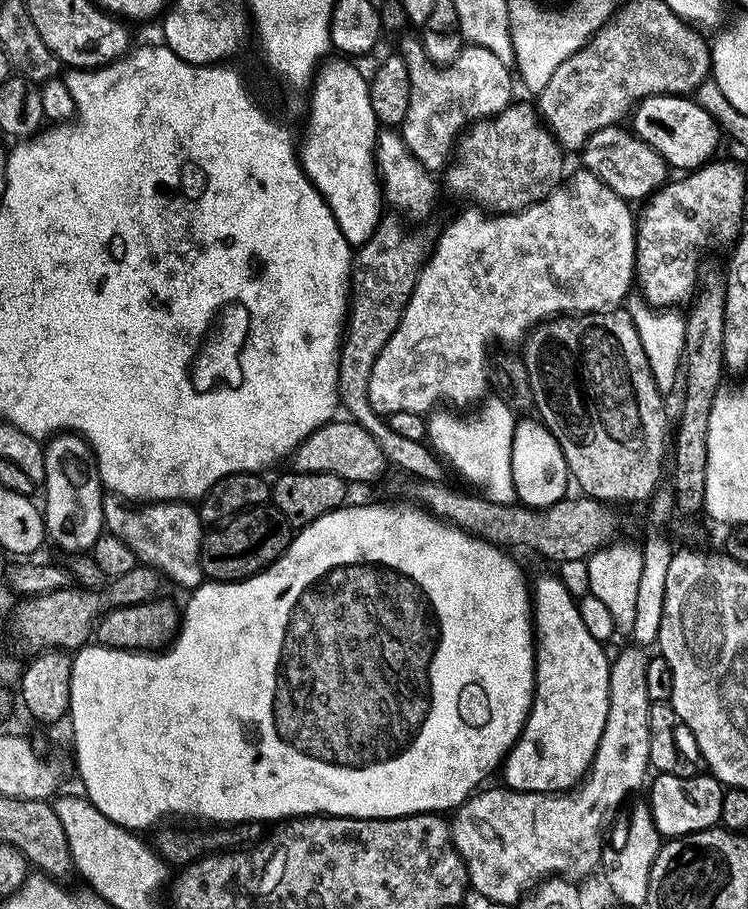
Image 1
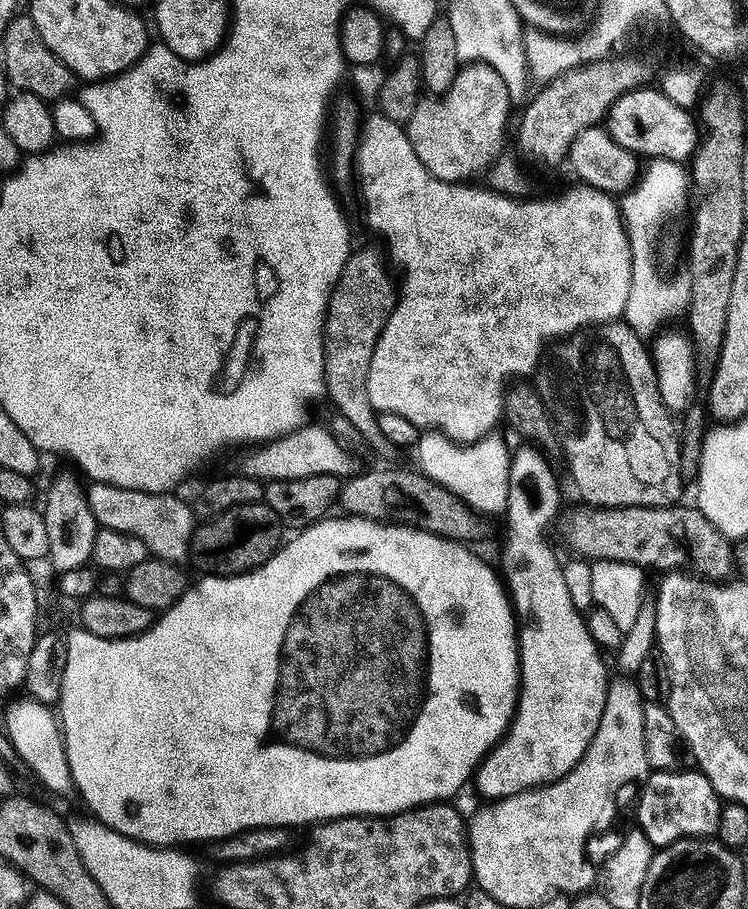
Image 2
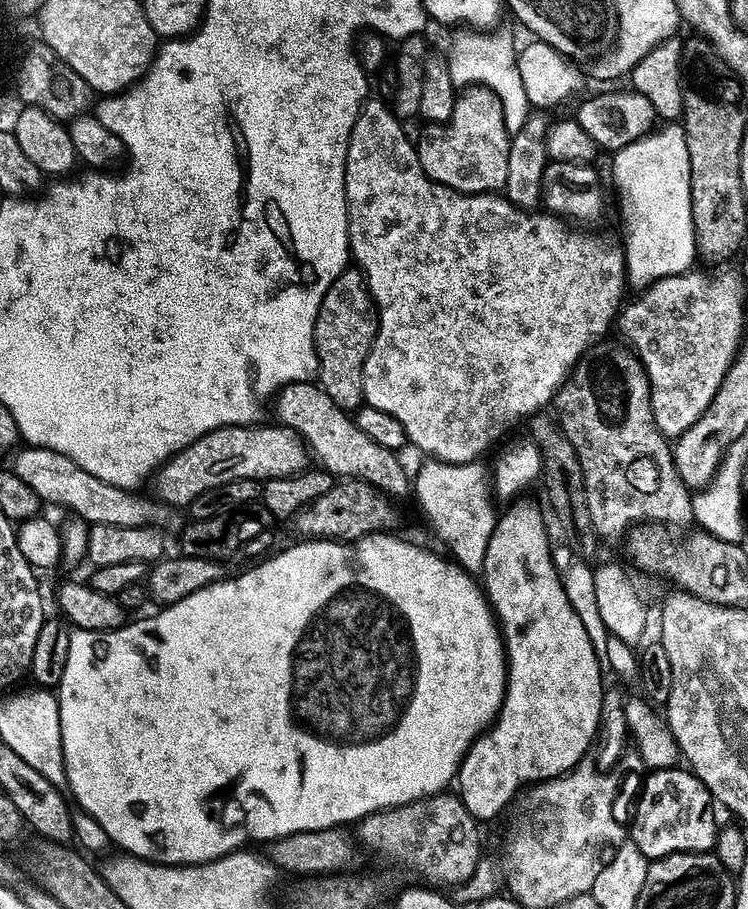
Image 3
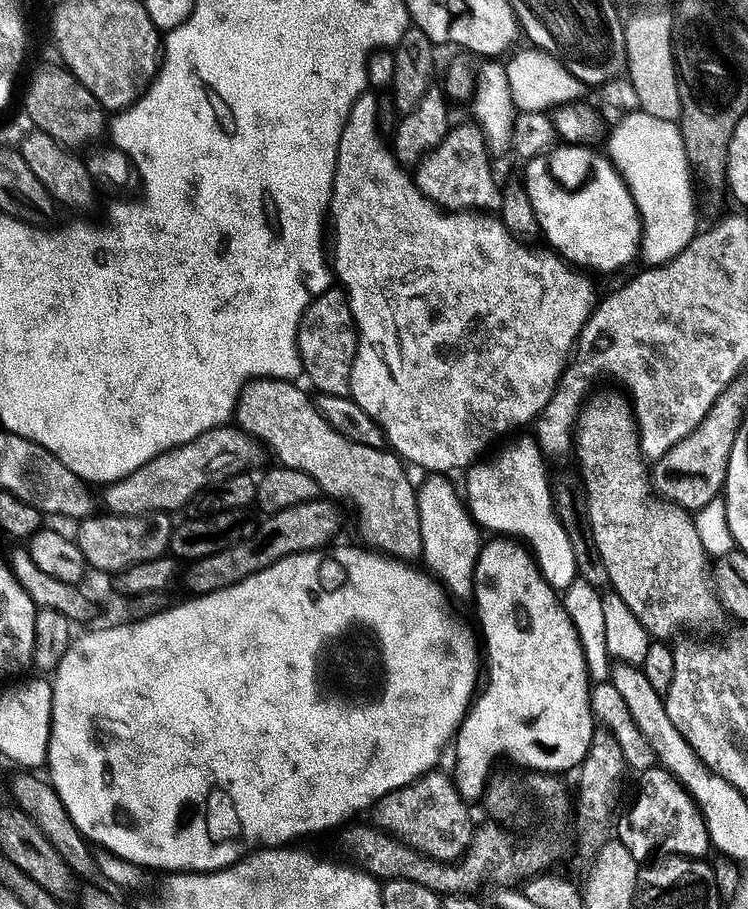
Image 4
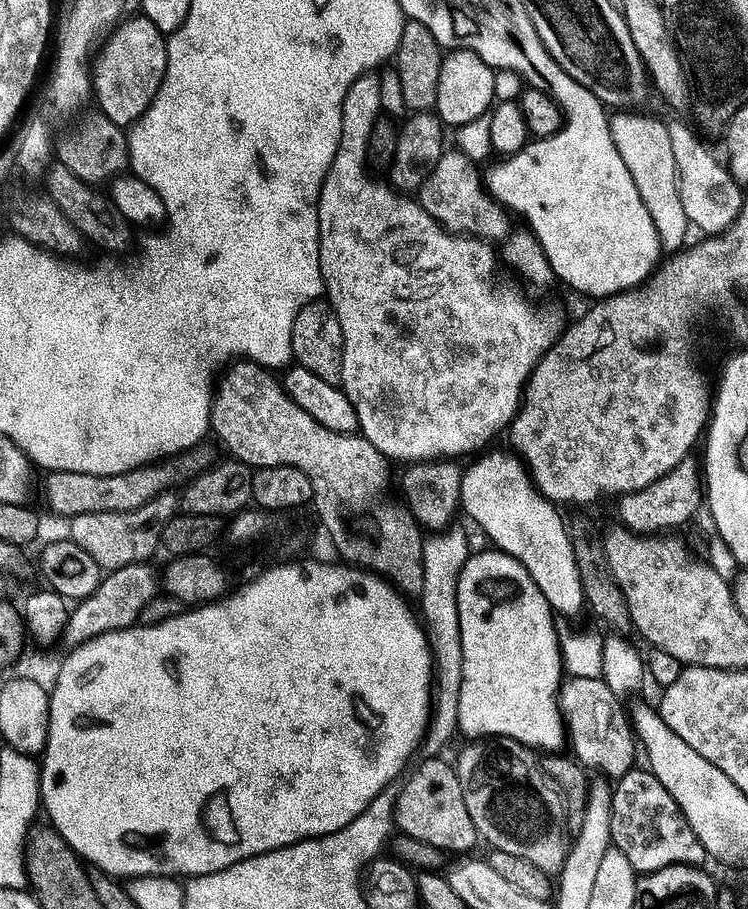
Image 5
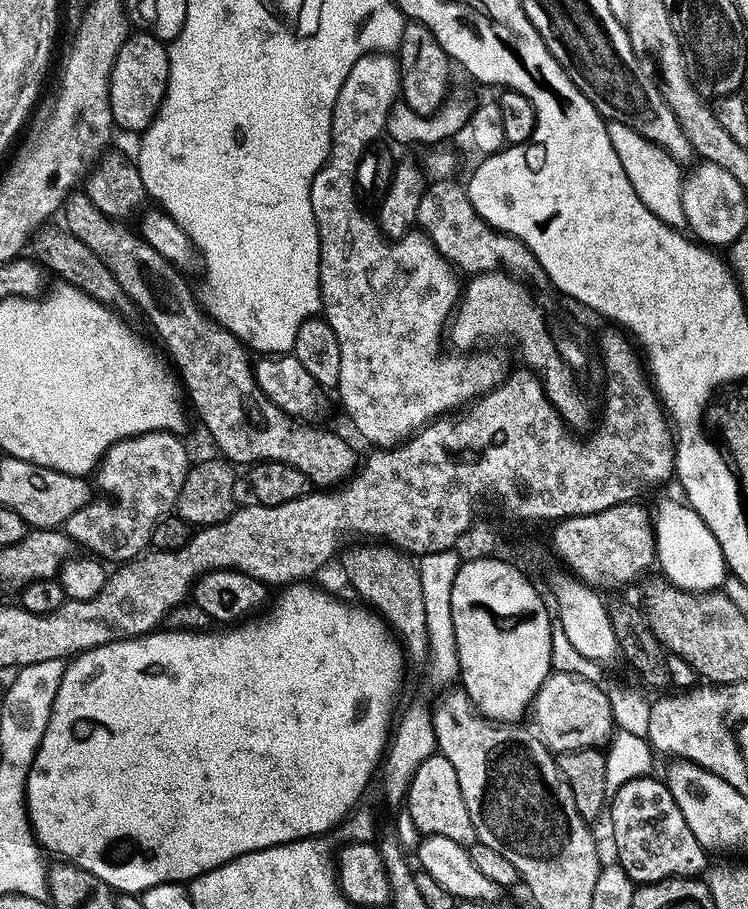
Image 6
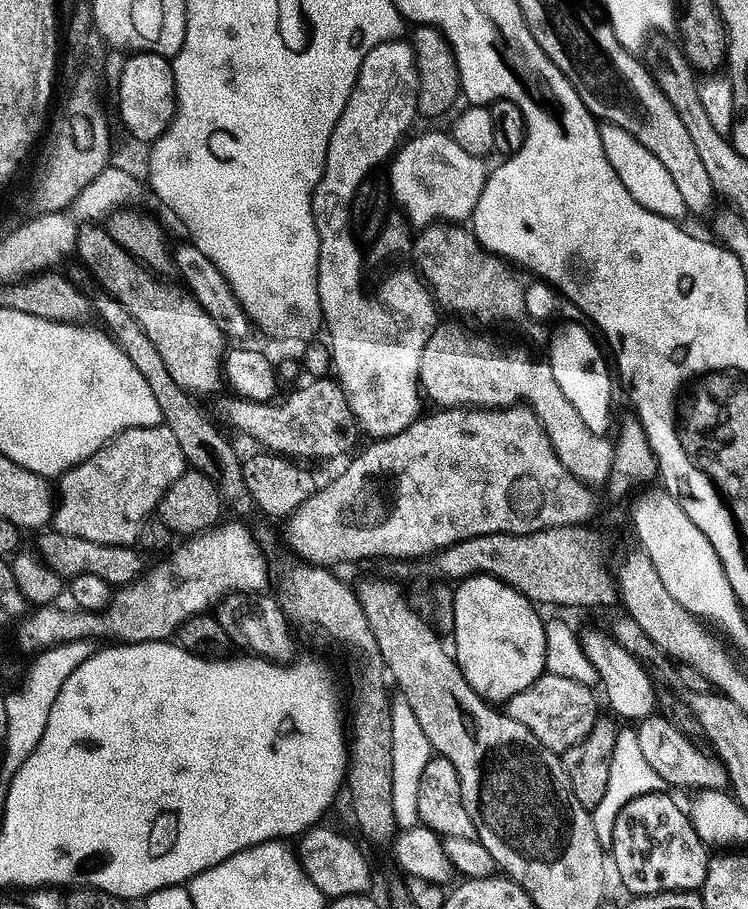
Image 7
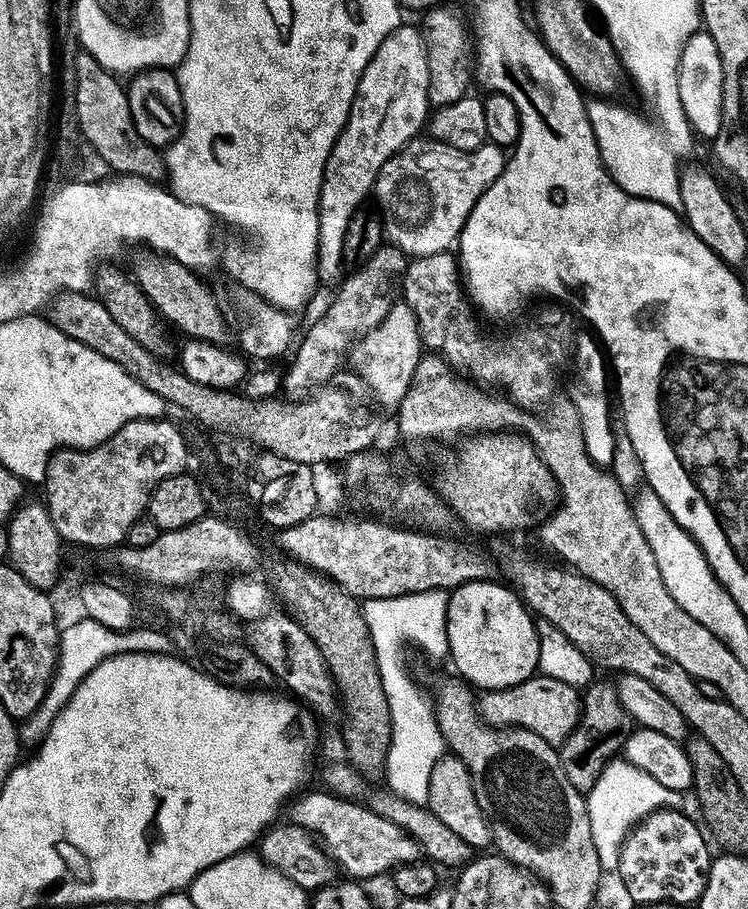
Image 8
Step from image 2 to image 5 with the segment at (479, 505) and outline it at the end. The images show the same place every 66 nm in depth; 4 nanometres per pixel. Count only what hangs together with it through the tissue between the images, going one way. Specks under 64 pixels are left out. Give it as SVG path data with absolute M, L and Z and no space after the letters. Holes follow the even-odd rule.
M457 530L436 534L424 546L424 600L423 619L430 629L430 643L434 653L434 668L438 673L438 691L434 696L434 719L424 738L423 751L436 758L458 732L458 702L464 677L464 655L462 654L462 630L458 610L458 584L460 575L470 555L468 540Z

